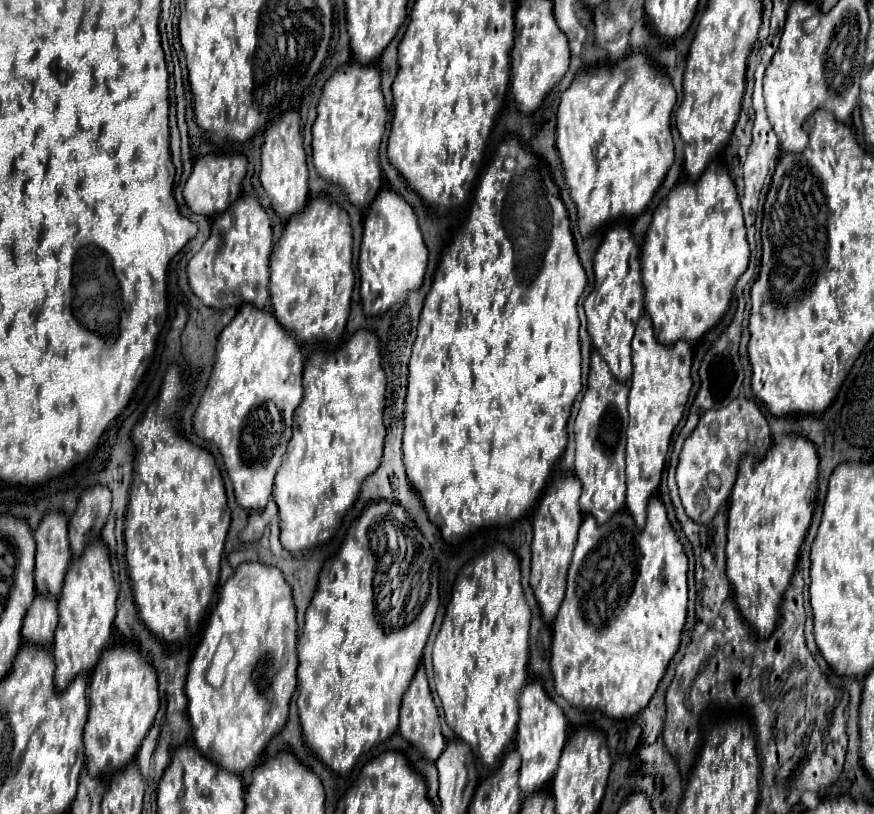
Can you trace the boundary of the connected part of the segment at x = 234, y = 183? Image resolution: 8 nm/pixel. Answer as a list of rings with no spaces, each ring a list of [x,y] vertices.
[[[208,154],[208,156],[198,158],[184,186],[184,200],[188,208],[204,216],[214,216],[214,214],[224,212],[224,208],[228,208],[228,204],[232,204],[240,196],[240,188],[242,188],[246,170],[248,170],[248,162],[240,154],[224,154],[224,156]]]

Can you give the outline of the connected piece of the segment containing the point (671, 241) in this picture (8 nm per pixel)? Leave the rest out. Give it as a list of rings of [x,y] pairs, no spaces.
[[[710,162],[710,166],[704,170],[698,182],[676,184],[676,188],[668,194],[668,198],[656,208],[640,254],[646,314],[652,320],[658,342],[662,342],[664,346],[674,344],[678,340],[694,344],[712,326],[716,326],[730,306],[738,278],[748,268],[748,256],[750,250],[746,242],[742,208],[738,202],[736,186],[726,168],[720,166],[718,162]]]

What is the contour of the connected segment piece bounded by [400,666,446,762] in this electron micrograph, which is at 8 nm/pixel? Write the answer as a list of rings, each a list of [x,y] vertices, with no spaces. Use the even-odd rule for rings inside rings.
[[[418,666],[412,684],[408,686],[408,690],[404,692],[402,700],[400,700],[400,734],[414,746],[420,750],[420,754],[428,760],[428,762],[436,762],[446,746],[446,740],[440,732],[440,718],[428,688],[428,680],[426,680],[426,672],[424,666]]]

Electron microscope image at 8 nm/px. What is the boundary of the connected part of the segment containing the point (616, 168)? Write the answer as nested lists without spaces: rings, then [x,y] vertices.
[[[640,52],[630,54],[616,66],[604,66],[594,72],[580,72],[572,86],[562,94],[558,106],[556,148],[562,160],[570,196],[576,204],[582,236],[590,236],[604,224],[616,222],[618,218],[640,216],[646,210],[674,162],[674,140],[670,132],[674,104],[676,92],[670,78],[654,68]]]

